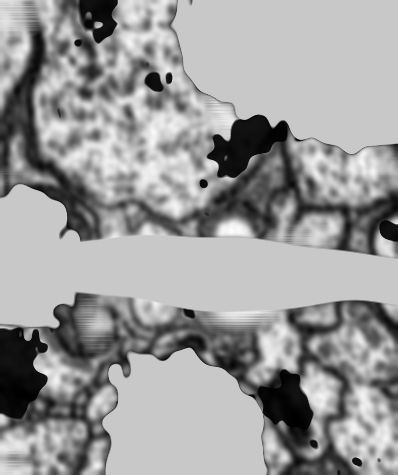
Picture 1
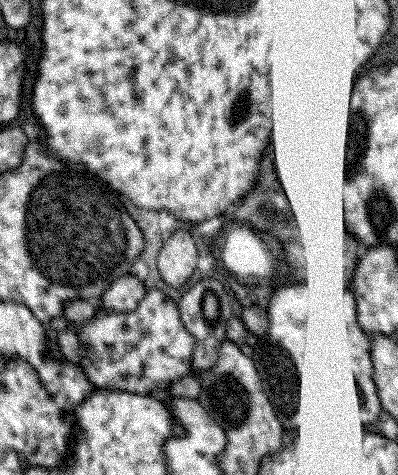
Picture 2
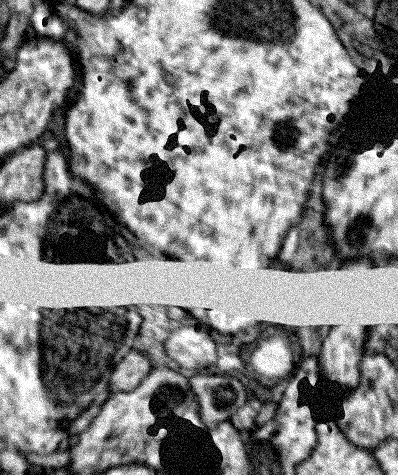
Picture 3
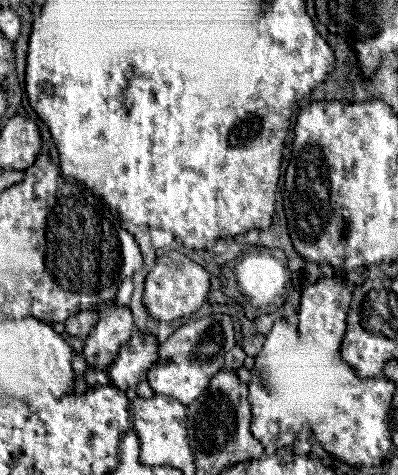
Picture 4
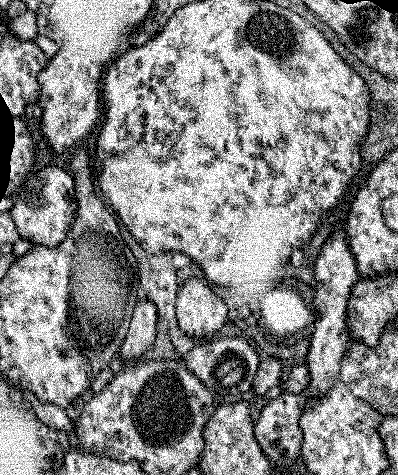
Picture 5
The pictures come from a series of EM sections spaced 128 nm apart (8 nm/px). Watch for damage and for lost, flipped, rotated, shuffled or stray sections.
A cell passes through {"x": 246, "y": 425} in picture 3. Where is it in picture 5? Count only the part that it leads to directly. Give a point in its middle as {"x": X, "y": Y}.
{"x": 271, "y": 371}

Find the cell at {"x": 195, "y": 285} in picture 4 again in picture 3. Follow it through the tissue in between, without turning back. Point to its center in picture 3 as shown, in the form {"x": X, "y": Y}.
{"x": 191, "y": 349}

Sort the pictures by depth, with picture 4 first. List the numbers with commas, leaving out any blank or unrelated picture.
4, 2, 3, 1, 5

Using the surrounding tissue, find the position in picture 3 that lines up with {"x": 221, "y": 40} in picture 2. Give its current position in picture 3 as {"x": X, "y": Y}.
{"x": 245, "y": 76}

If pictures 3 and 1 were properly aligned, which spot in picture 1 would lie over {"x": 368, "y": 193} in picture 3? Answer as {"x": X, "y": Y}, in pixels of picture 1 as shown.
{"x": 313, "y": 174}

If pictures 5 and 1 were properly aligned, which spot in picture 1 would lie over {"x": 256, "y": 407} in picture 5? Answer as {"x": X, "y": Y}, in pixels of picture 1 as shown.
{"x": 264, "y": 381}

